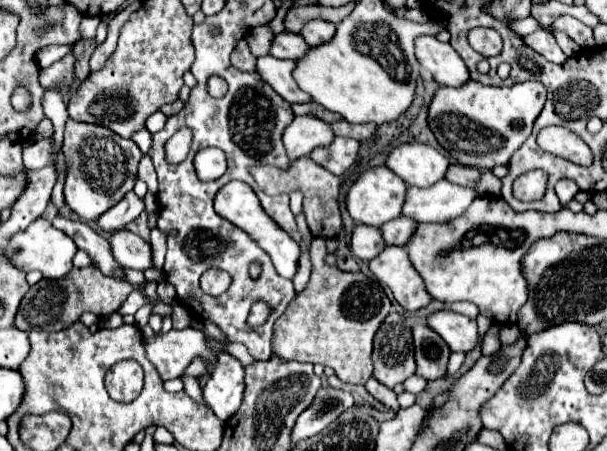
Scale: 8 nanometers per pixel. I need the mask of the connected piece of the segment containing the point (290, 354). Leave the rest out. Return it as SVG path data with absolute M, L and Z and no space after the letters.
M314 239L310 247L312 257L312 277L304 291L296 293L294 301L288 305L284 315L274 323L272 351L284 361L308 361L332 367L340 381L352 385L364 385L372 377L372 339L384 317L390 313L390 301L378 281L366 277L364 273L344 273L336 267L324 263L324 239Z

